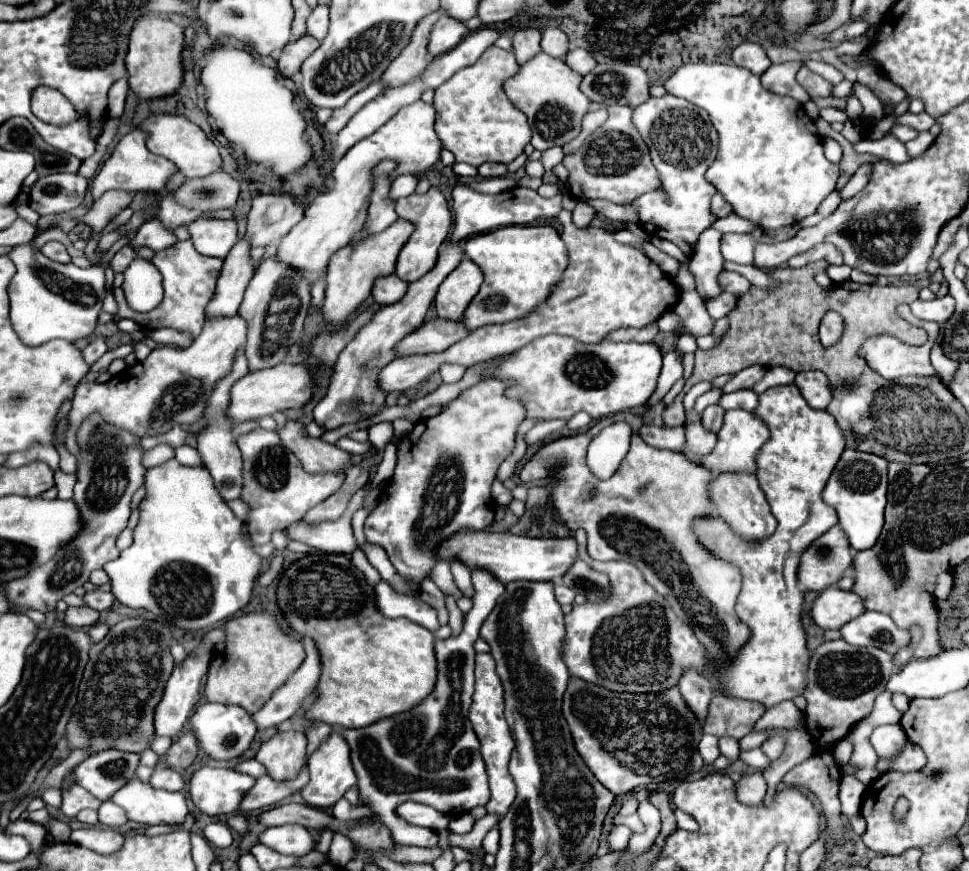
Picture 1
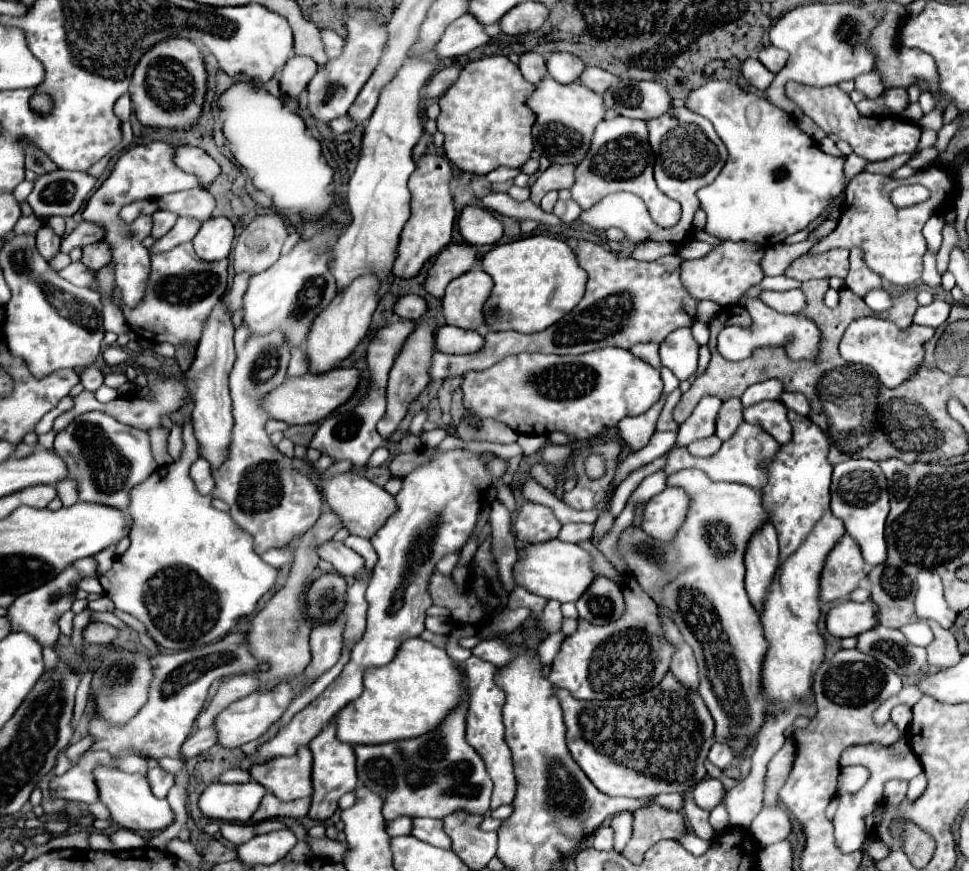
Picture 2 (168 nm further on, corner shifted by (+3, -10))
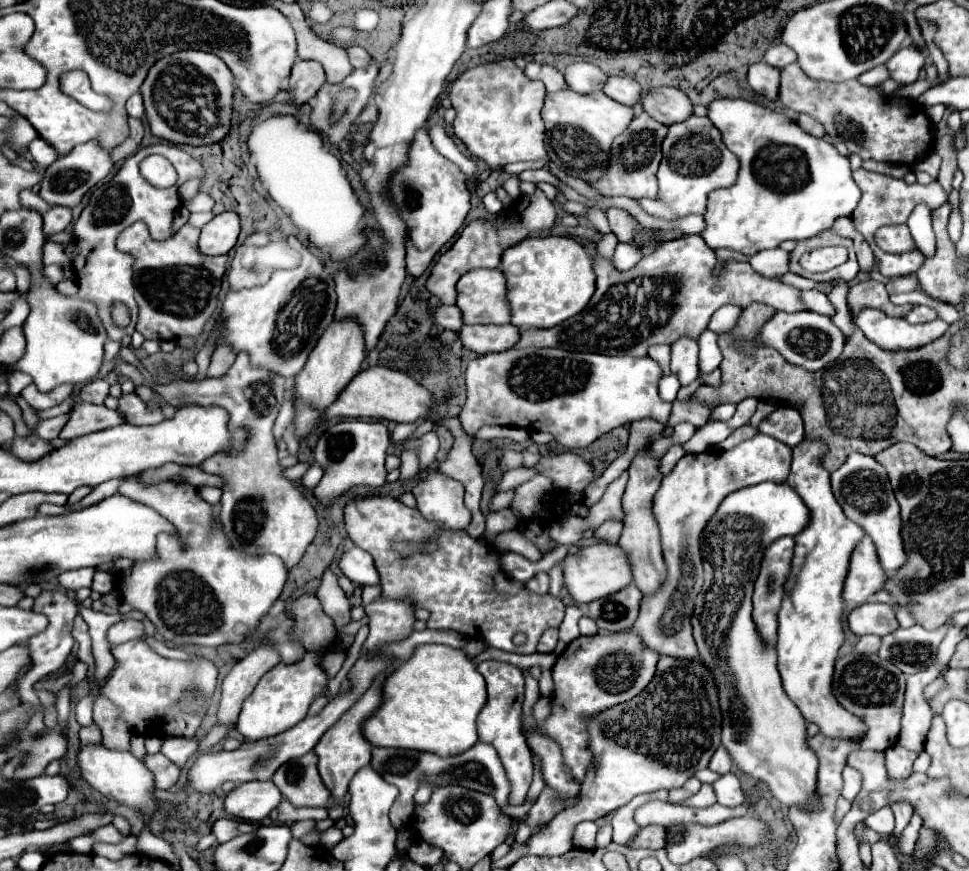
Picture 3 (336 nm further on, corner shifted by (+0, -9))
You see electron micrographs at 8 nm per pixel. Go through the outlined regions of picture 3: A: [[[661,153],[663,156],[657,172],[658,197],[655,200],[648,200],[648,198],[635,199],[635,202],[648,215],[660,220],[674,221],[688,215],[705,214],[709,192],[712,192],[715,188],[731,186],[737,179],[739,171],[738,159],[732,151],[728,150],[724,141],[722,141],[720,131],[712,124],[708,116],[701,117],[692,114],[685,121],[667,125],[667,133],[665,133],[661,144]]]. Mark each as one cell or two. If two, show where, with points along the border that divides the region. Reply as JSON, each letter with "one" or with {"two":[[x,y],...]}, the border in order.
{"A":"one"}

